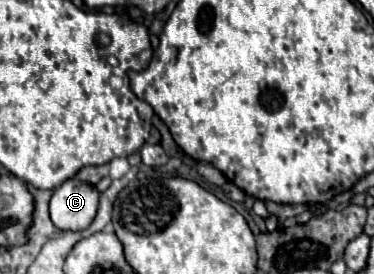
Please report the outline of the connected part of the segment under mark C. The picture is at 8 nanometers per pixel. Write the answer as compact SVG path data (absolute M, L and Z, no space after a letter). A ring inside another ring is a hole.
M70 178L58 186L50 200L52 222L60 230L84 230L96 216L98 190L88 182Z

